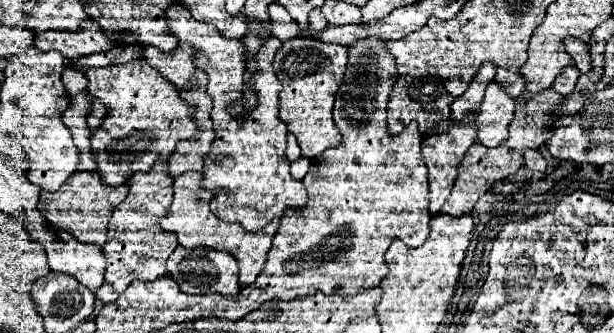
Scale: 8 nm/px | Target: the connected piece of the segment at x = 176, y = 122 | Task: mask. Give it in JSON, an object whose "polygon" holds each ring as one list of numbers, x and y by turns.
{"polygon":[[145,58,119,66,89,68,83,74,89,80,87,92,109,110,101,128,91,132,91,152,105,186,121,186,131,174,147,172,155,160,169,158,177,142,199,134,197,122,191,118,193,108,179,98,175,86,151,68]]}

